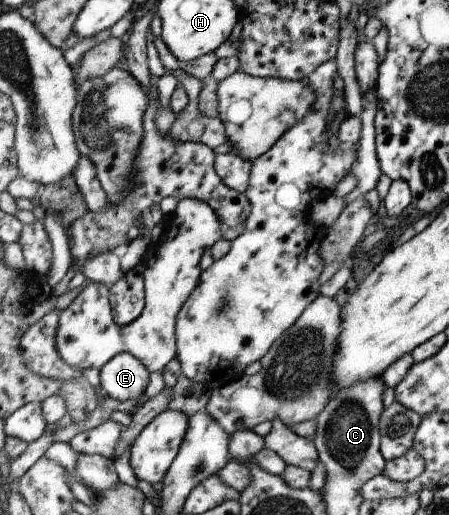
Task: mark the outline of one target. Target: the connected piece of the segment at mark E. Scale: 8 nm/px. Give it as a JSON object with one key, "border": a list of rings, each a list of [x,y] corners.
{"border":[[[130,352],[118,354],[100,369],[100,386],[114,400],[138,400],[150,380],[149,368]]]}

